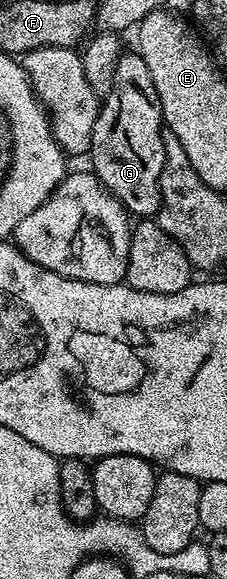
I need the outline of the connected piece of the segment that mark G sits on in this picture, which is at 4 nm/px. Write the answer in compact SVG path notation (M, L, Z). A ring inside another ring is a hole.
M124 51L116 63L116 75L110 92L105 94L100 105L100 112L92 131L88 160L89 168L98 176L102 186L124 206L127 213L138 219L153 218L162 206L160 175L164 171L166 158L163 128L162 108L158 102L156 87L152 83L152 75L148 71L148 63L144 63L137 51Z

